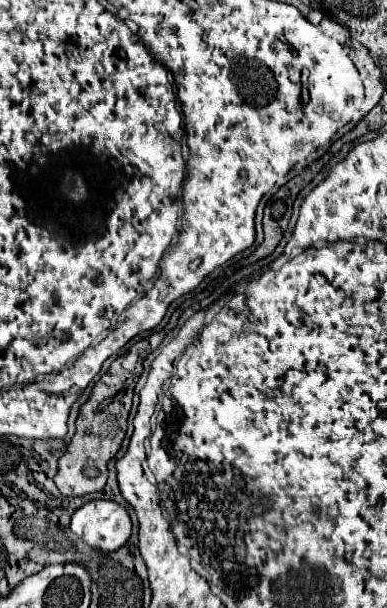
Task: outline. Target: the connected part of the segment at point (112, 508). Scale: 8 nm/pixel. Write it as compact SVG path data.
M91 500L71 518L71 530L99 552L115 552L131 536L129 512L113 500Z

